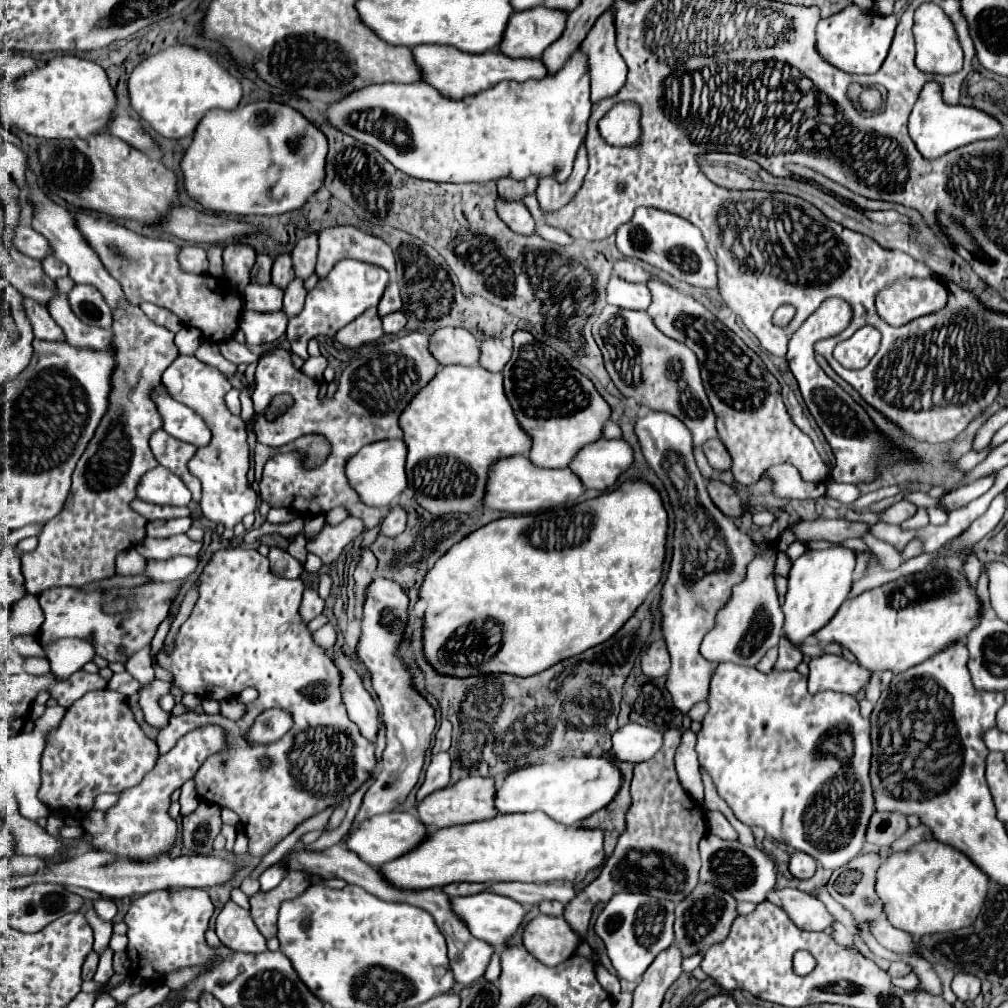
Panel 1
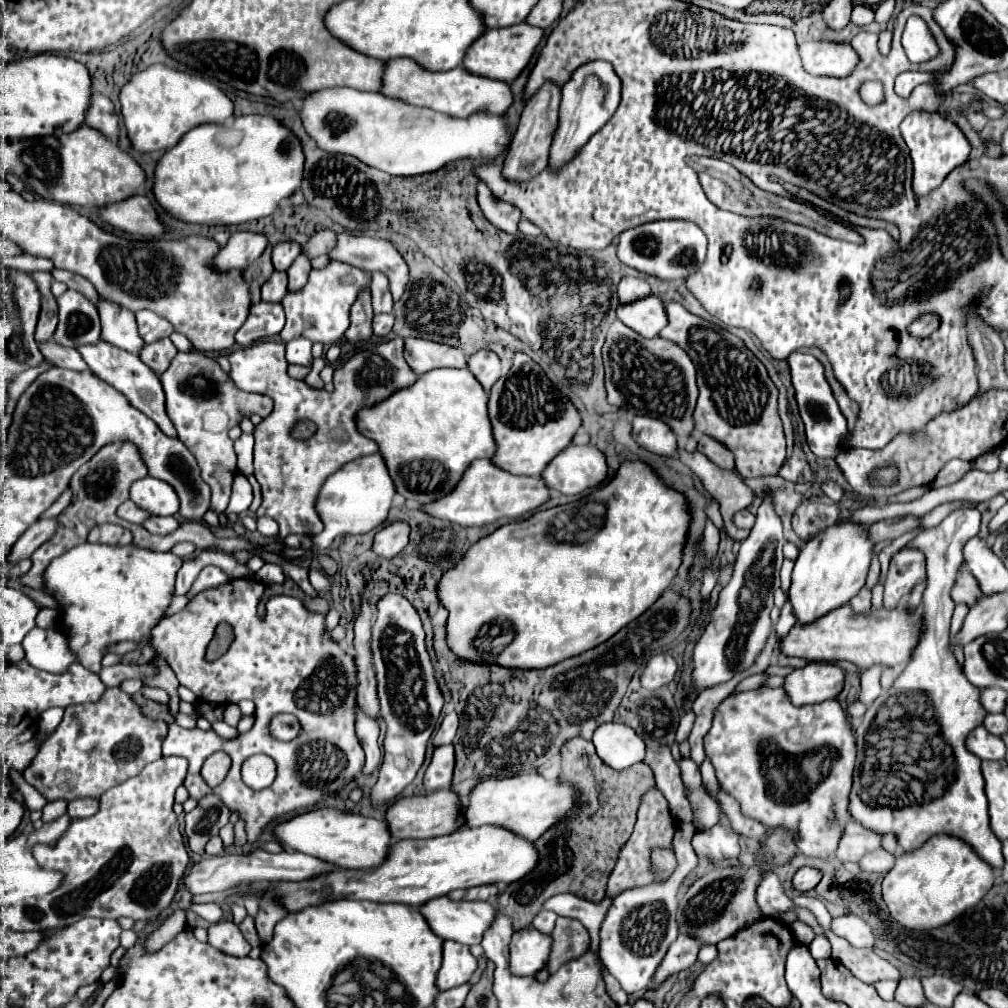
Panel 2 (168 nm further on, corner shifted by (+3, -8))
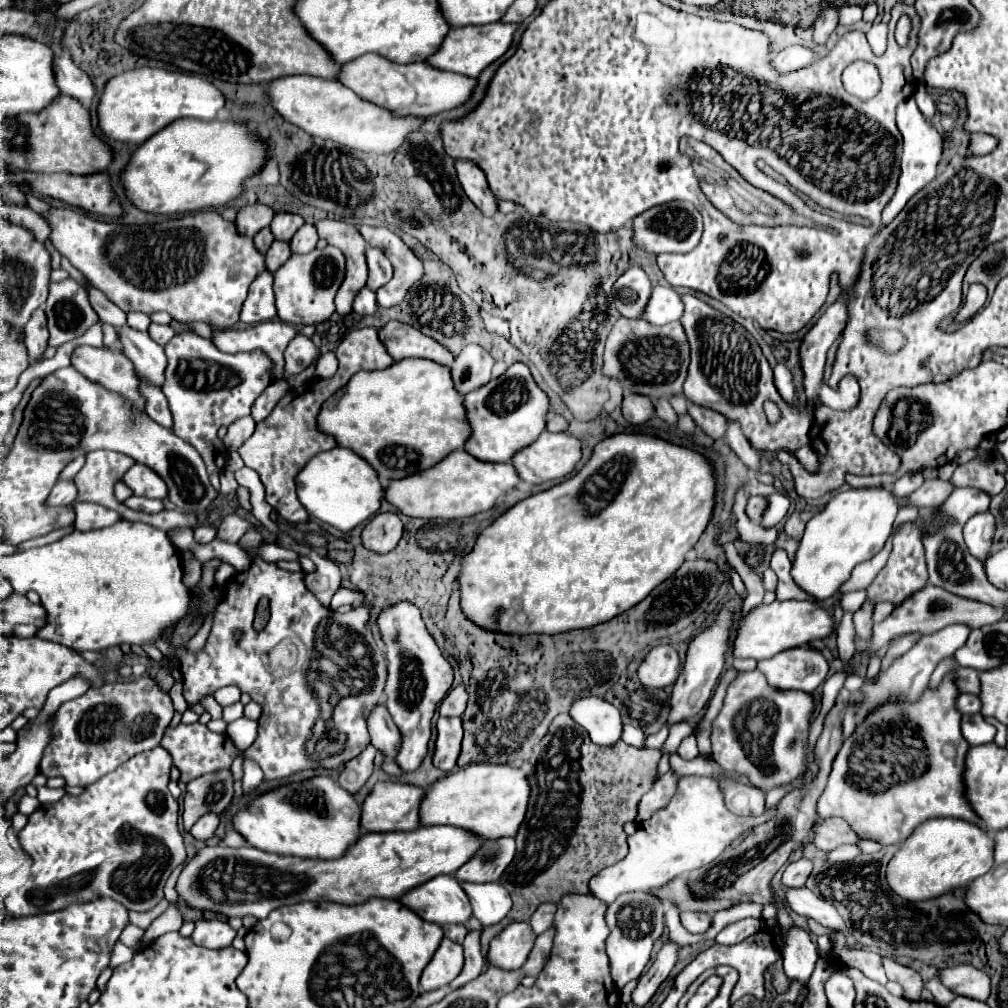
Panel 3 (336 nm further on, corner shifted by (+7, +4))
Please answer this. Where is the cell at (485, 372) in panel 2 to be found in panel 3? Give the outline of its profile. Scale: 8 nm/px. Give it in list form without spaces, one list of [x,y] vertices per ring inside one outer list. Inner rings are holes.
[[[466,345],[452,363],[452,379],[456,389],[466,395],[488,383],[492,379],[492,367],[494,359],[484,347]]]

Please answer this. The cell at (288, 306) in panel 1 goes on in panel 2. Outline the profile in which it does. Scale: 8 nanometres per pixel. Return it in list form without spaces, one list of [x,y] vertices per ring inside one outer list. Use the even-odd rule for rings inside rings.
[[[300,253],[296,257],[296,261],[292,263],[292,267],[286,271],[288,273],[288,281],[290,281],[288,289],[300,289],[300,287],[304,287],[304,283],[308,281],[310,269],[312,269],[310,259],[304,253]]]

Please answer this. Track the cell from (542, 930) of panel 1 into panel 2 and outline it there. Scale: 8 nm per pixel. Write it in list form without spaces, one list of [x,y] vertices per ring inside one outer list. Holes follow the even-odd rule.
[[[520,929],[510,941],[510,971],[512,975],[536,975],[548,961],[548,949],[552,945],[550,935],[542,935],[536,929]]]

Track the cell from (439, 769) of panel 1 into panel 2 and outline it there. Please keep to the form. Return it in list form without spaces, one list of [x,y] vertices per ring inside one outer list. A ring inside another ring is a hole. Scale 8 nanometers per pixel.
[[[448,743],[448,745],[436,747],[434,757],[424,775],[426,791],[438,791],[438,789],[450,787],[452,771],[454,771],[454,745]]]

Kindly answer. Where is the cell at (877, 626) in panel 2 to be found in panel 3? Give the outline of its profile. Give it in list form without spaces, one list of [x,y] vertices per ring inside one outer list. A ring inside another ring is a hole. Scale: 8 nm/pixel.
[[[774,601],[752,609],[738,623],[738,635],[734,639],[734,657],[770,659],[786,649],[806,645],[810,641],[826,639],[834,633],[834,617],[818,601]]]

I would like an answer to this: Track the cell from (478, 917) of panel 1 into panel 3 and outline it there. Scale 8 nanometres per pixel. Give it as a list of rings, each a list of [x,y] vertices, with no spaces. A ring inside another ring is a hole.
[[[436,877],[400,897],[408,909],[428,923],[464,925],[472,917],[466,891],[454,877]]]

